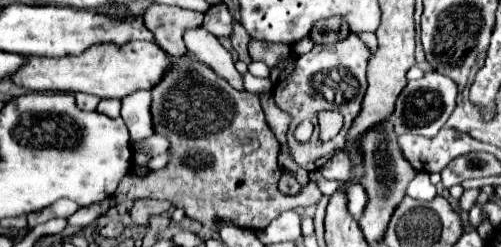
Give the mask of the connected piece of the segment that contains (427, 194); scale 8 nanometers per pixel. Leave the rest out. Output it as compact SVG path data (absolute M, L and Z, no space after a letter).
M420 173L420 175L416 175L416 179L412 179L412 183L408 185L408 195L410 195L412 199L416 199L416 201L432 201L432 199L438 195L438 191L436 191L436 187L430 183L428 173Z

